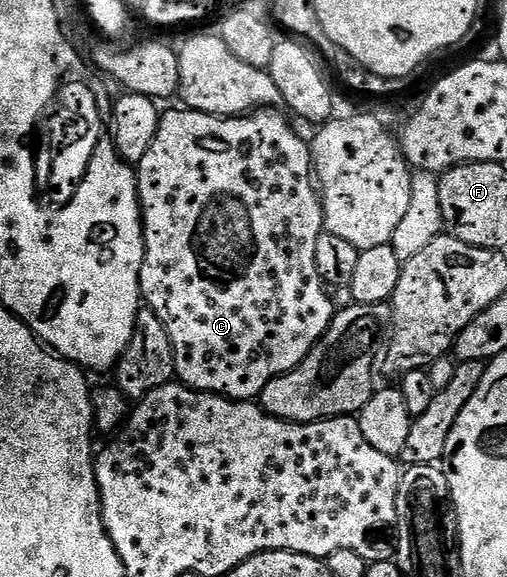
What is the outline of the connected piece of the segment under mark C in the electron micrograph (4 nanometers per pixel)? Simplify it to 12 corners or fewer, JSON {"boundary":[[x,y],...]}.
{"boundary":[[282,111],[161,114],[142,300],[177,380],[239,401],[336,305]]}

